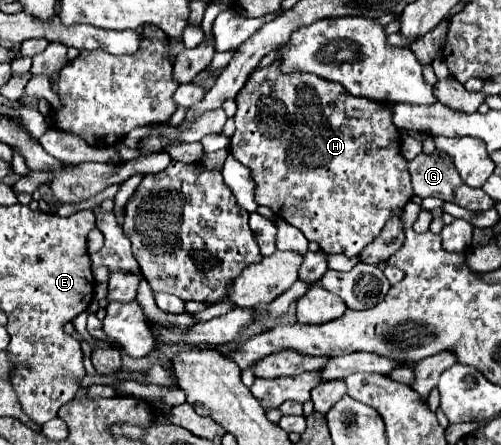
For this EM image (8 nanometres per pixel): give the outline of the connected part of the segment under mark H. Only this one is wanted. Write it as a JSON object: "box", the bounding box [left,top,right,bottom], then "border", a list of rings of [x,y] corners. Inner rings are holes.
{"box":[230,61,414,257],"border":[[[274,61],[272,65],[268,65],[266,69],[258,67],[246,81],[246,85],[242,87],[242,91],[236,95],[236,103],[238,103],[238,113],[236,113],[236,133],[232,137],[234,145],[230,143],[230,153],[234,155],[234,159],[238,159],[242,165],[252,169],[252,179],[256,181],[256,201],[258,205],[266,205],[272,211],[278,211],[276,215],[284,221],[288,221],[290,225],[294,225],[296,229],[300,229],[304,233],[304,237],[308,241],[316,241],[320,245],[322,251],[326,253],[342,253],[346,257],[354,257],[362,251],[362,247],[366,247],[366,243],[372,243],[374,237],[382,231],[382,227],[392,219],[396,209],[402,209],[414,195],[412,191],[412,183],[410,183],[410,173],[408,173],[408,161],[402,157],[400,153],[400,133],[398,129],[394,131],[394,123],[392,123],[392,111],[388,105],[378,103],[378,101],[370,101],[364,97],[354,97],[350,95],[342,85],[334,83],[334,81],[326,81],[326,79],[318,79],[318,75],[310,75],[310,73],[284,73],[278,67],[278,61]],[[312,145],[312,155],[302,155],[302,159],[294,159],[294,155],[298,157],[300,151],[304,147]]]}

